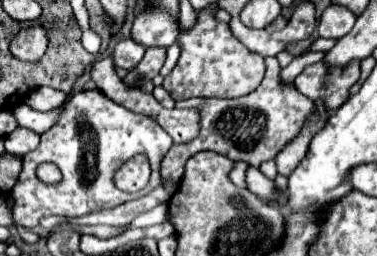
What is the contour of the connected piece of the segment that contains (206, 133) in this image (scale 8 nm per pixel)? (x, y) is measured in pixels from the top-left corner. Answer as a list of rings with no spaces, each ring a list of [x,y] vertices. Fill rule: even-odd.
[[[266,57],[266,75],[258,85],[258,89],[254,89],[252,93],[238,99],[204,99],[204,97],[186,99],[182,103],[184,107],[200,111],[200,133],[190,143],[180,143],[180,145],[174,143],[170,147],[170,153],[166,153],[166,157],[160,163],[160,175],[162,175],[160,185],[154,191],[150,191],[146,197],[128,201],[126,205],[114,207],[110,211],[90,213],[86,217],[70,219],[70,223],[72,225],[128,225],[134,221],[136,215],[146,213],[160,203],[168,203],[172,193],[166,189],[166,183],[178,187],[186,161],[198,151],[212,149],[222,153],[224,157],[234,155],[234,159],[230,161],[246,161],[252,167],[260,167],[262,161],[274,159],[286,147],[286,143],[290,143],[302,131],[306,119],[314,113],[314,103],[308,97],[302,97],[302,93],[298,93],[294,85],[284,85],[278,73],[280,73],[280,65],[276,57]]]

